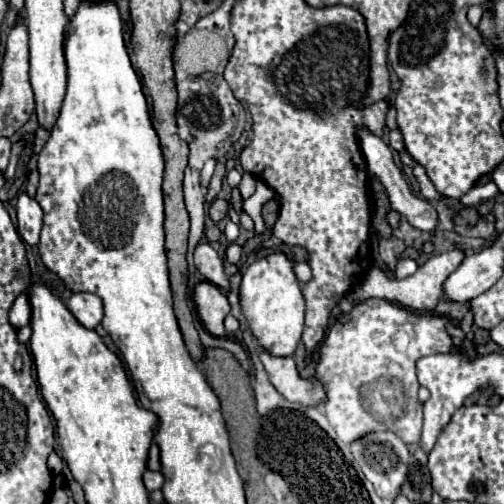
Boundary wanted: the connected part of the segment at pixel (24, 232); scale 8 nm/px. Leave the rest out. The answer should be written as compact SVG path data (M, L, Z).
M26 193L18 197L18 233L24 243L28 245L38 245L40 229L42 229L42 207L30 199Z

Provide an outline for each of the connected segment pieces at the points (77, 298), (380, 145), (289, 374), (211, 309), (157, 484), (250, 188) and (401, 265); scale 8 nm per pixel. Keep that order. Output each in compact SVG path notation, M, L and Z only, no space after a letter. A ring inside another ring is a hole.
M74 293L66 301L66 307L86 329L94 329L104 317L102 299L94 293Z
M360 127L358 139L360 139L360 151L362 151L362 155L364 155L368 173L376 175L378 181L384 185L392 209L398 211L400 215L404 215L412 227L416 227L416 229L420 229L420 231L426 231L426 233L430 233L430 235L436 233L436 217L438 217L438 215L436 215L436 209L434 209L428 201L422 201L420 197L412 195L412 191L410 191L408 183L404 181L400 169L394 165L394 161L392 161L392 151L390 151L390 147L384 143L384 139L378 137L378 135L372 135L372 131L368 131L366 127Z
M258 347L260 359L270 375L272 385L278 389L278 393L292 401L292 403L300 403L304 407L318 407L324 403L326 399L326 387L316 381L316 379L302 379L296 363L292 357L272 357L268 355L264 349Z
M202 281L194 289L194 301L200 315L200 321L214 337L226 337L224 317L230 313L230 305L226 295L208 281Z
M146 470L146 473L144 473L144 485L146 485L146 489L148 489L148 491L160 489L160 487L162 487L162 483L164 483L164 477L162 477L162 473L160 473L160 471Z
M244 173L238 189L240 189L240 193L242 193L242 199L248 199L248 197L254 193L254 189L256 189L256 177L250 175L250 173Z
M400 259L398 261L398 265L396 265L396 277L398 279L402 279L402 277L408 277L408 275L412 275L414 271L418 269L418 265L416 265L416 261L412 261L412 259Z

